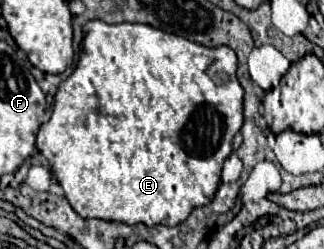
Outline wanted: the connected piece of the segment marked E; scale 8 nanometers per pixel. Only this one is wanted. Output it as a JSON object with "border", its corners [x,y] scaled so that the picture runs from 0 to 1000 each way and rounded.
{"border":[[[278,80],[259,96],[259,177],[241,233],[235,281],[179,345],[173,410],[160,466],[142,498],[123,506],[111,594],[123,618],[148,643],[160,691],[173,699],[185,747],[204,771],[204,795],[216,827],[253,867],[253,876],[309,876],[309,884],[358,884],[383,900],[451,900],[451,908],[549,908],[568,892],[586,851],[611,827],[648,819],[648,803],[667,779],[667,755],[679,739],[679,683],[691,643],[716,618],[716,562],[741,530],[753,498],[753,450],[747,450],[747,345],[728,313],[728,217],[704,185],[642,193],[605,169],[586,169],[562,145],[537,145],[525,129],[469,112],[457,96],[327,96],[315,80]]]}

